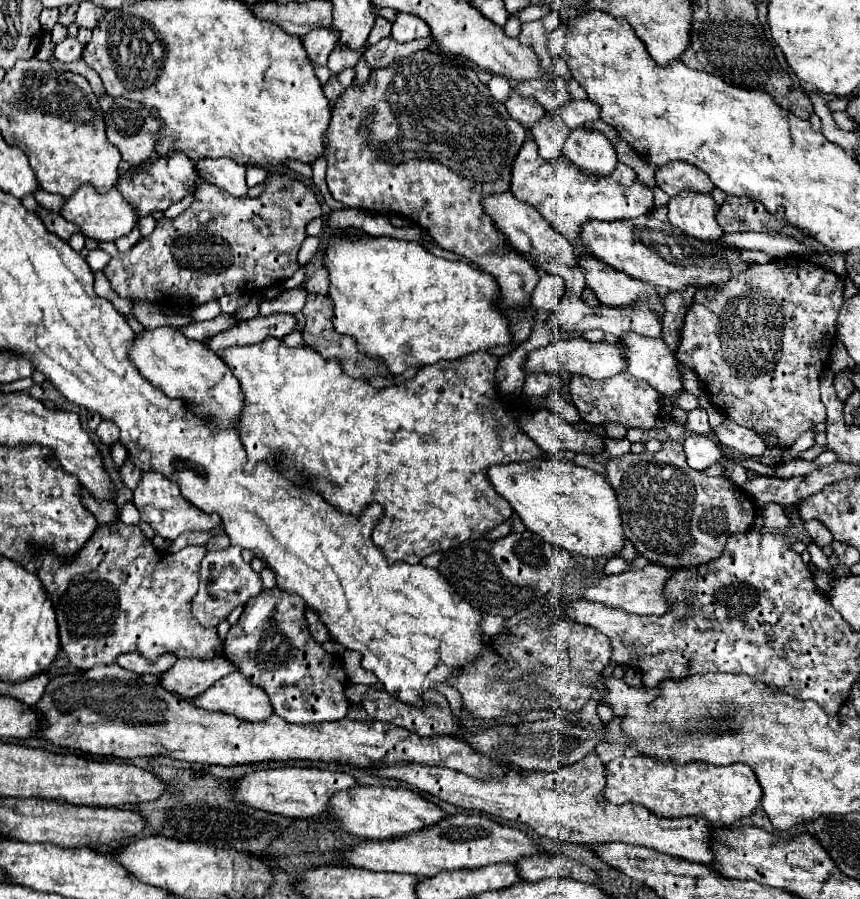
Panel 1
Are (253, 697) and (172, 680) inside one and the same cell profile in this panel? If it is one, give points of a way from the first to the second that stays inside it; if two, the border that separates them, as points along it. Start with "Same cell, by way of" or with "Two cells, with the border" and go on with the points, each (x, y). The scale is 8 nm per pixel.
Two cells, with the border (192, 700), (196, 696), (201, 696), (220, 678), (237, 671)

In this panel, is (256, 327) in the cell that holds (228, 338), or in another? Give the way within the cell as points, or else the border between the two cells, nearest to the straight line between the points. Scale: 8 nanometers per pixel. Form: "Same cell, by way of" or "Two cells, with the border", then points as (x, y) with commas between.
Same cell, by way of (248, 335)

